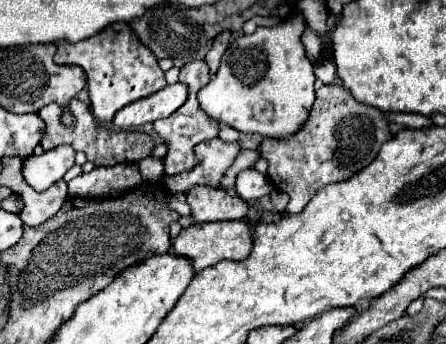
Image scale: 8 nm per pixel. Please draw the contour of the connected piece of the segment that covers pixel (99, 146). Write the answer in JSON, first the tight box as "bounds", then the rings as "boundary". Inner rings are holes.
{"bounds":[39,99,153,167],"boundary":[[[73,99],[71,101],[71,113],[75,115],[77,123],[73,127],[63,127],[59,123],[59,115],[61,115],[61,107],[57,103],[51,103],[51,105],[45,105],[41,111],[39,111],[39,117],[47,123],[47,129],[45,129],[45,137],[41,139],[41,147],[43,151],[49,151],[49,149],[55,149],[57,145],[71,145],[75,151],[83,151],[87,155],[87,159],[91,163],[95,163],[95,167],[113,167],[117,163],[135,163],[135,161],[141,161],[145,159],[151,149],[153,149],[153,141],[149,135],[145,133],[137,133],[137,131],[109,131],[105,127],[101,127],[93,115],[91,115],[91,109],[87,103],[83,103],[81,99]]]}

